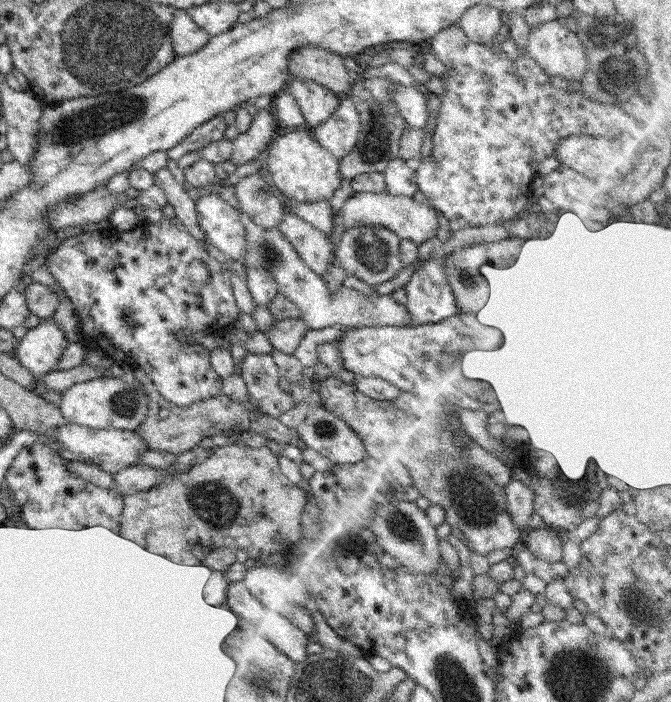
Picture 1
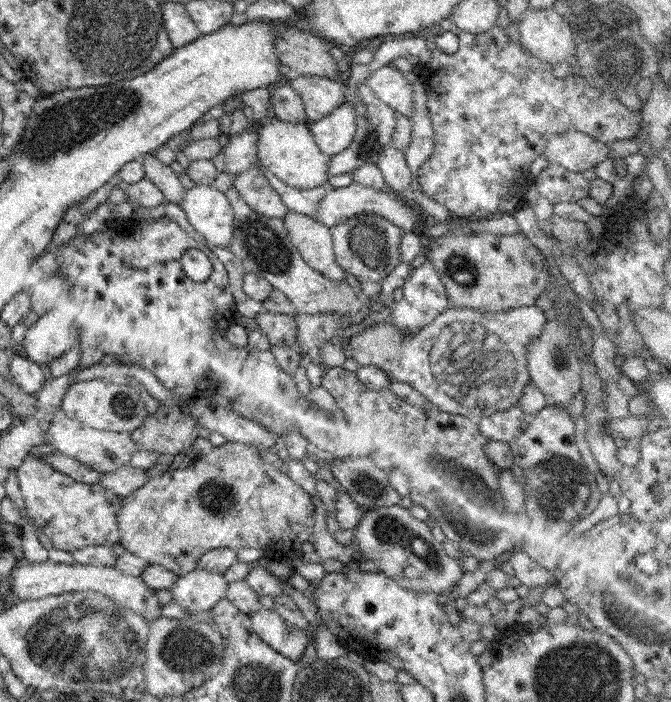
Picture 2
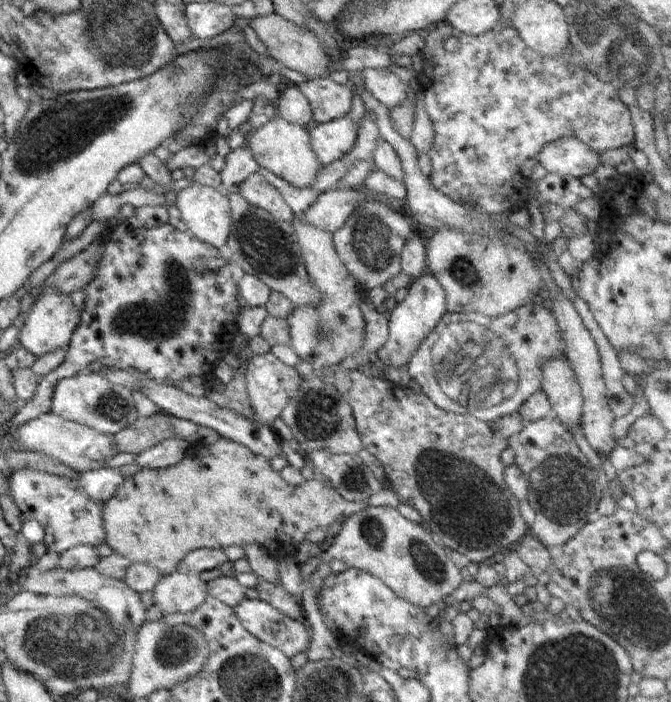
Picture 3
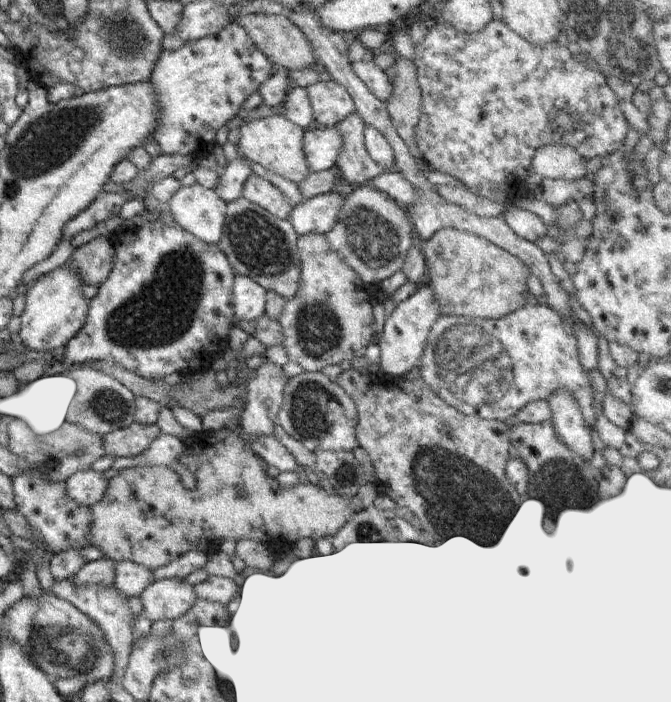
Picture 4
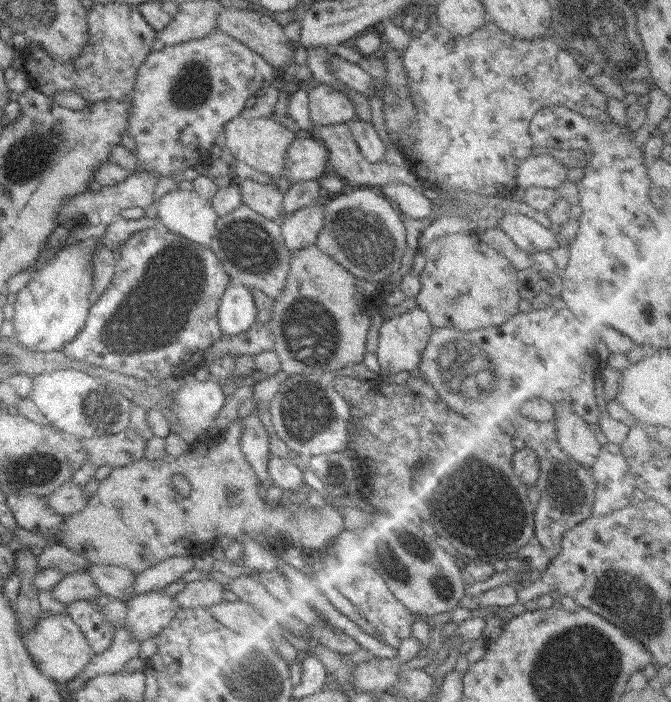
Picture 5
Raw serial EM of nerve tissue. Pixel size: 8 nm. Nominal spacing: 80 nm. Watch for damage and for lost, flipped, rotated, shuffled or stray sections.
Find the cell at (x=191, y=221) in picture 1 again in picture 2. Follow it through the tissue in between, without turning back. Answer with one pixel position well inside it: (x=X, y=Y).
(x=158, y=173)

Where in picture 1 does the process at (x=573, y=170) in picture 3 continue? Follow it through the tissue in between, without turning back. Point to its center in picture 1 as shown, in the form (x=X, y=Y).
(x=589, y=156)

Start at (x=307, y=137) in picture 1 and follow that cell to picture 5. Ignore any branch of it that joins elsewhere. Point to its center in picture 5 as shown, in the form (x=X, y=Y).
(x=261, y=143)

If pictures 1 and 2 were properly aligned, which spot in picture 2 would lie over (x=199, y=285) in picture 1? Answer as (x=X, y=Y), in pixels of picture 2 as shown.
(x=198, y=279)

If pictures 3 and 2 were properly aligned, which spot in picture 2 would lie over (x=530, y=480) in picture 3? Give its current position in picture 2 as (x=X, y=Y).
(x=526, y=478)

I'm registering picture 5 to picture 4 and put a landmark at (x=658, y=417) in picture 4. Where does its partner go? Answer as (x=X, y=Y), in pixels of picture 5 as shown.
(x=663, y=412)

